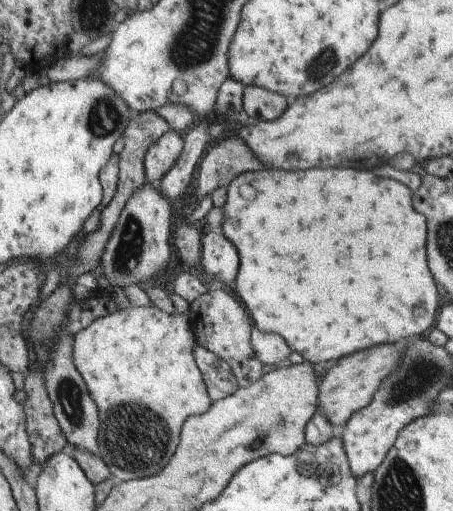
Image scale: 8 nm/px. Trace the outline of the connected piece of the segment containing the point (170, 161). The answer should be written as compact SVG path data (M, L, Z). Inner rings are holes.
M172 128L149 149L145 159L146 181L158 185L176 166L185 150L185 132Z

